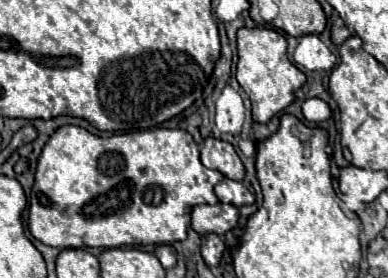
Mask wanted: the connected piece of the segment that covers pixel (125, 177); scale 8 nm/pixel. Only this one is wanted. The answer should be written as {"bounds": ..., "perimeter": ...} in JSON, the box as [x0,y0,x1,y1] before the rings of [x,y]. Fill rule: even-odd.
{"bounds":[29,125,223,247],"perimeter":[[[65,125],[57,129],[37,165],[35,185],[29,199],[29,231],[49,247],[133,247],[165,245],[187,237],[195,205],[219,203],[213,187],[223,179],[219,171],[207,169],[199,159],[199,145],[183,129],[153,129],[127,135],[97,137],[87,129]]]}

